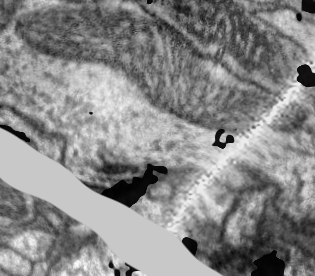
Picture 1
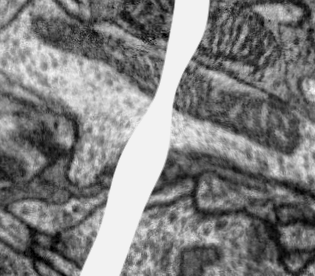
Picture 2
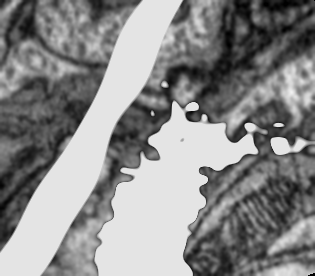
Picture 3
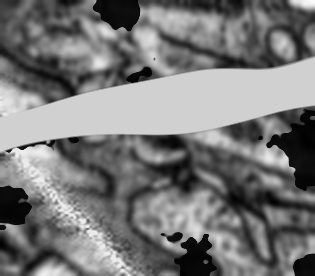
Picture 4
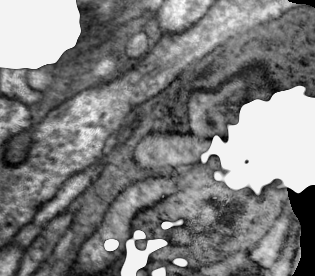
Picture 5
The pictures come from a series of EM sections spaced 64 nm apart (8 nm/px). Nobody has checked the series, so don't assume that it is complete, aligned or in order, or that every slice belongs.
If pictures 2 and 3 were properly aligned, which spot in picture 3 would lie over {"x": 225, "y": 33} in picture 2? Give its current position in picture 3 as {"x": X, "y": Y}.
{"x": 248, "y": 226}

